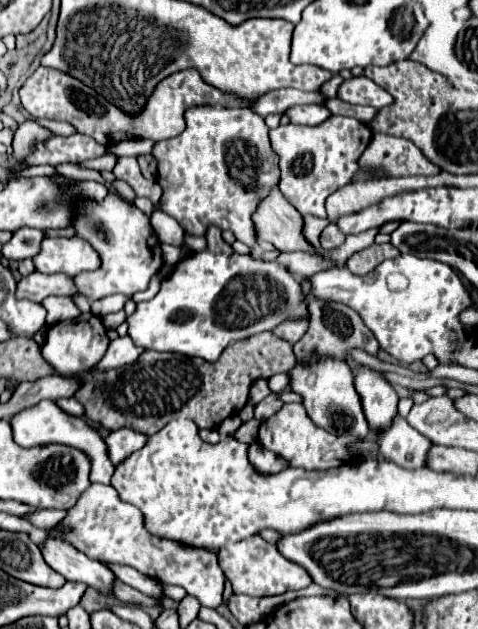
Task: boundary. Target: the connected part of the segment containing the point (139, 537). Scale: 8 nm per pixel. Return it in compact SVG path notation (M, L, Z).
M92 484L78 498L76 506L66 510L66 518L60 520L52 530L48 530L48 536L64 538L64 542L72 544L76 550L84 552L92 560L130 566L150 578L160 580L162 584L182 586L190 596L198 598L202 606L216 608L222 604L226 578L218 566L216 552L206 548L190 548L176 540L160 540L158 536L152 536L144 528L144 514L136 510L136 506L120 502L120 496L112 486Z

